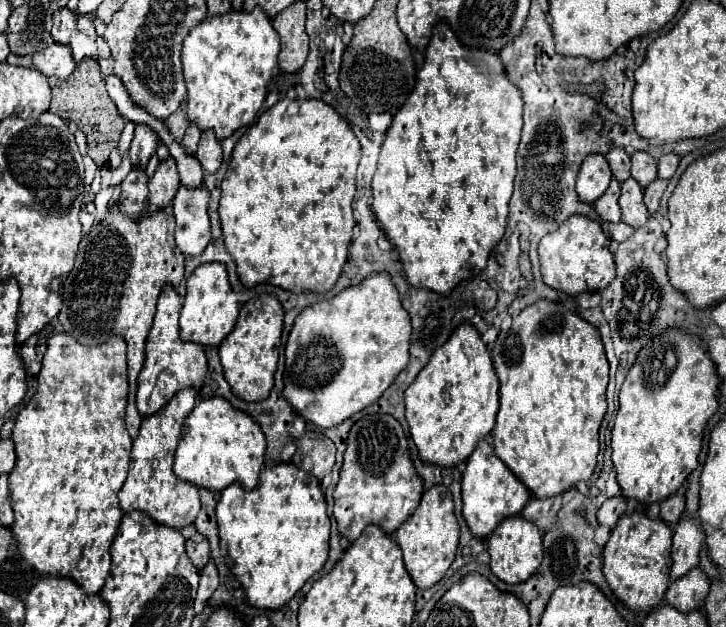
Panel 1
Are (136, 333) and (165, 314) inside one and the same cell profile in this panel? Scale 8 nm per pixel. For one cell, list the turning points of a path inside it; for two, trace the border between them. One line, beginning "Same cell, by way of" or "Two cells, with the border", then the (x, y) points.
Two cells, with the border (140, 413), (135, 397), (138, 387), (137, 379), (145, 360), (146, 338), (150, 333), (156, 313), (157, 301), (164, 286), (170, 285), (176, 289)

